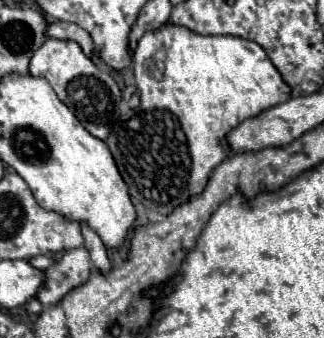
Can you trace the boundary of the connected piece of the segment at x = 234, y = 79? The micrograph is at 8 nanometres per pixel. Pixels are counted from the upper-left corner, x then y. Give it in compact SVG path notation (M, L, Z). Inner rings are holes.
M173 23L147 31L139 39L133 71L141 105L137 111L121 115L121 123L113 125L107 145L127 183L131 199L159 215L169 215L177 203L185 203L189 195L199 195L205 189L213 167L217 167L221 159L233 155L233 151L225 147L225 131L229 131L229 127L235 127L241 119L249 119L249 115L259 115L265 107L291 99L291 87L255 41L233 35L199 35Z

